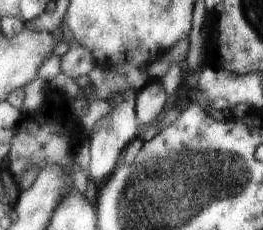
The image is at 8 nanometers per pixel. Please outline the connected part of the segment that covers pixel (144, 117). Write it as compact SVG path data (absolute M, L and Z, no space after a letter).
M151 80L137 92L136 118L141 128L155 124L168 108L169 96L159 80Z

